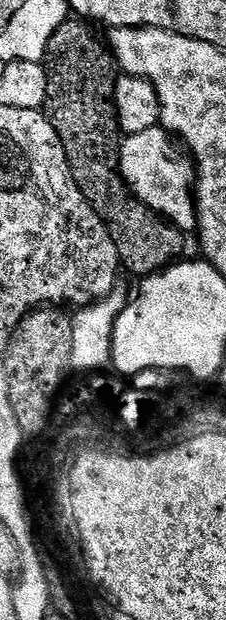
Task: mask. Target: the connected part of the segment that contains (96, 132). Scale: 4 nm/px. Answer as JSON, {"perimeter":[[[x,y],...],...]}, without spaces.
{"perimeter":[[[78,17],[67,18],[66,22],[60,25],[60,29],[56,29],[46,50],[46,54],[49,56],[46,67],[48,93],[44,111],[64,145],[70,175],[80,189],[80,193],[84,193],[84,197],[92,205],[94,212],[102,218],[102,223],[108,229],[118,250],[121,266],[125,270],[127,267],[132,274],[138,275],[137,277],[155,275],[158,271],[169,267],[181,256],[178,254],[181,253],[187,236],[180,228],[169,223],[166,218],[155,211],[150,211],[135,197],[130,188],[126,186],[125,180],[122,179],[122,172],[119,170],[118,164],[118,150],[122,147],[123,136],[118,130],[118,114],[113,101],[116,64],[107,44],[103,40],[101,43],[94,36],[93,29],[95,30],[89,22]]]}

